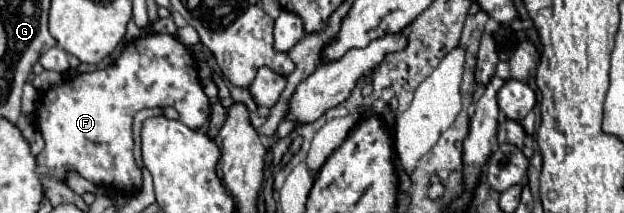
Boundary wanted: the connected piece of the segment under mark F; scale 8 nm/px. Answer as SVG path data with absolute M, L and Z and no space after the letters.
M150 33L144 39L128 43L122 55L108 65L92 73L80 73L74 79L66 79L62 85L56 85L44 91L42 101L36 111L36 125L46 141L44 149L38 153L36 163L48 169L48 175L64 181L68 171L76 171L80 177L92 181L94 185L116 187L120 191L132 193L142 187L142 173L134 161L134 135L132 119L136 111L146 107L174 107L180 113L180 121L190 129L200 129L210 115L210 101L202 89L198 77L198 65L194 55L186 45L182 45L174 35Z

